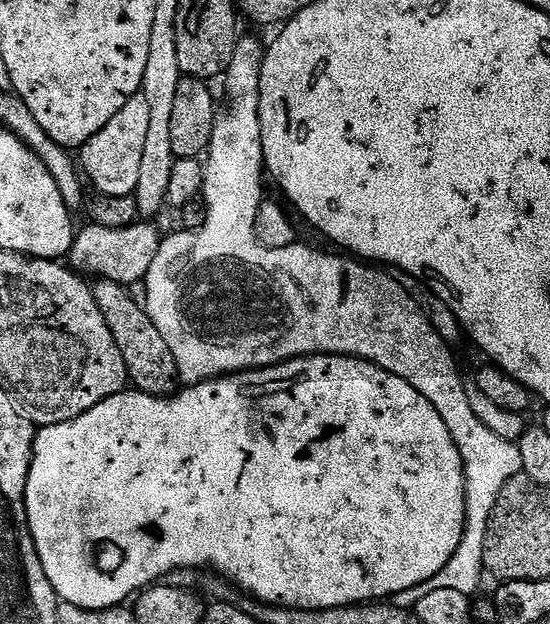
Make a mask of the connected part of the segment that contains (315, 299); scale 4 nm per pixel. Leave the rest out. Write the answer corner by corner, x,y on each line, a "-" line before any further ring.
246,37
239,38
238,47
234,50
234,56
230,62
230,68
224,76
226,91
230,94
230,108
227,111
225,108
224,114
214,125
208,158
204,163
206,180
202,186
201,198
206,204
206,223
203,227
182,229
179,235
169,236
167,234
163,238
160,249
156,253
156,261
152,261
152,269
148,269
144,280
144,288
146,287
144,306
146,312
152,317
152,325
156,325
156,329
160,329
168,349
172,349
172,357
176,357
176,365
178,366
178,378
186,385
204,383
209,379
218,379
222,375
232,375
235,371
254,371
258,367
271,367
289,359
303,359
306,355
351,355
353,359
363,359
369,363
374,363
380,369
384,369
404,381
408,381
408,385
412,385
412,389
416,389
416,393
428,397
428,401
432,401
432,409
436,409
436,413
440,413
440,417
444,417
444,425
448,425
448,433
452,433
452,441
456,441
456,445
460,449
462,464
466,467
466,529
462,534
462,541
456,549
456,553
448,561
446,568
439,575
430,579
428,587
431,591
436,589
456,589
456,593
473,596
475,594
474,590
482,583
482,575
484,576
486,565
484,561
484,545
488,537
488,525
490,524
492,513
496,509
498,499
501,497
504,488
517,475
523,474
520,449
517,443
509,443
500,437
496,437
496,433
492,433
492,429
487,429
480,421
480,417
476,417
476,413
472,413
472,401
470,400
468,383
462,380
462,375
458,372
458,363
454,360
455,352
440,337
440,333
436,333
436,329
432,329
428,317
422,313
422,308
418,305
417,298
407,288
403,287
397,278
393,279
392,276
385,275
385,273
390,274
385,270
379,269
374,265
367,265
354,257
342,257
346,259
340,259
336,255
325,255
322,251
313,251
312,248
301,247
301,245
285,247
284,249
268,249
258,242
256,237
256,215
260,205
264,202
264,195
262,195
264,164
262,161
262,130
260,129
260,73
262,72
263,58
263,44
260,45
252,39
246,39

